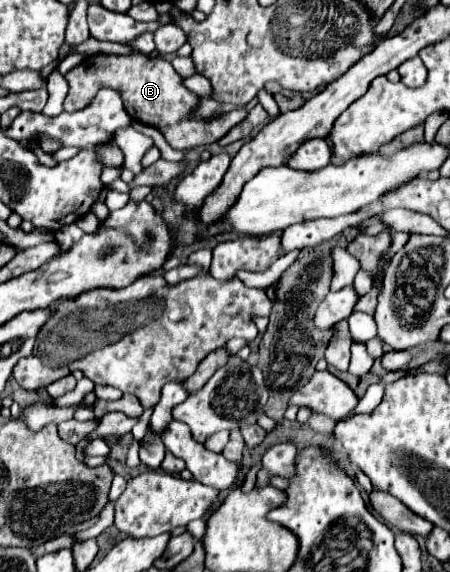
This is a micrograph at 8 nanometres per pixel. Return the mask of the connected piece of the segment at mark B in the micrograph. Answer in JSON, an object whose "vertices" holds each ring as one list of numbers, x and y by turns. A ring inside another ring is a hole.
{"vertices":[[94,54,88,56,76,68,72,68,64,78,68,82,68,96,64,100,66,112,76,112,88,106,102,86,112,88,122,96,124,108,130,114,130,118,156,126,174,150,190,150,196,146,208,146,212,142,218,142,248,114,246,108,236,108,210,122,206,118,188,120,188,114,198,106,200,98,182,86,182,78,174,72,170,62,160,56,150,58,146,54,126,54,126,56]]}

